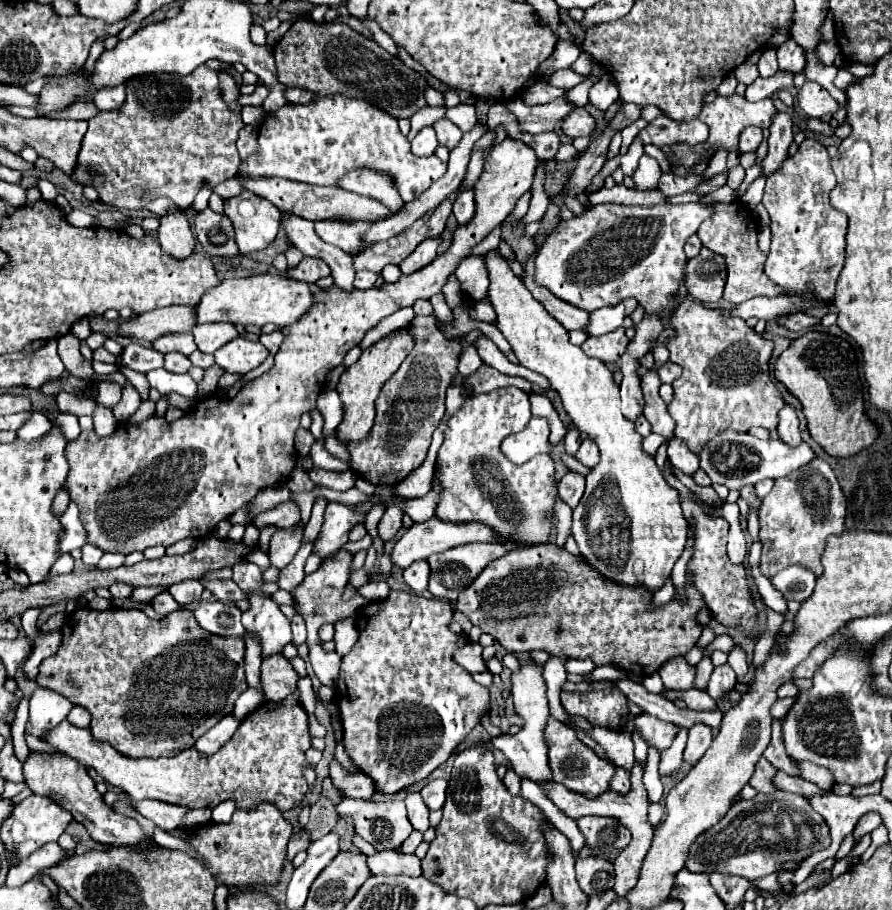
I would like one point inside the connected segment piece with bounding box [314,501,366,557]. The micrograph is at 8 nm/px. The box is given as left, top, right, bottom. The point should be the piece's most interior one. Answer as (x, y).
(339, 520)

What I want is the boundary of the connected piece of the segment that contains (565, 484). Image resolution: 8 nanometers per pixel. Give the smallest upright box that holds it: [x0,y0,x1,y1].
[558,471,584,509]

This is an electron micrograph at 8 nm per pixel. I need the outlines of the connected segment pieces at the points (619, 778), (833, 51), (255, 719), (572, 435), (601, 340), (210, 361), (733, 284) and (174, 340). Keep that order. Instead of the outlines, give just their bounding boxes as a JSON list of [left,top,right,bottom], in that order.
[[609,769,630,794],[816,39,840,65],[44,695,312,811],[564,423,580,455],[582,327,628,363],[188,351,214,369],[698,201,788,303],[152,333,196,355]]

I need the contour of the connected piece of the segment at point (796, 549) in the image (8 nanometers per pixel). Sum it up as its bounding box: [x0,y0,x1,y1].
[758,459,846,579]

